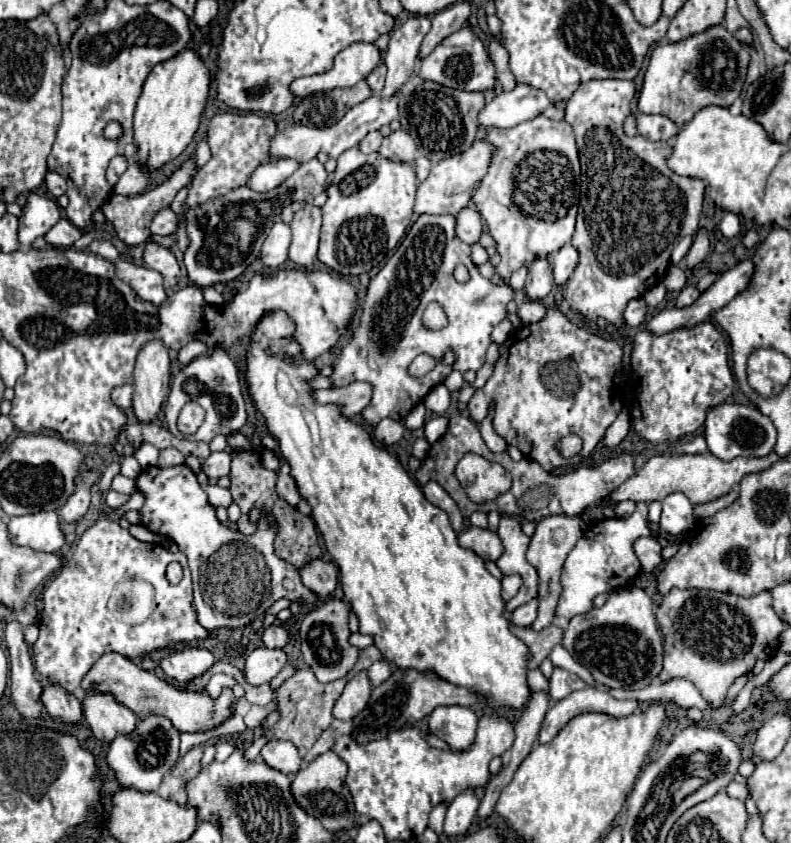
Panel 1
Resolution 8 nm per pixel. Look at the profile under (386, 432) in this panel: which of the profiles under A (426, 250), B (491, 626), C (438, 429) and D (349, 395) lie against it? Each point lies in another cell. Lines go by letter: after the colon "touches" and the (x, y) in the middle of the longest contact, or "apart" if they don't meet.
A: touches (390, 418)
B: touches (377, 443)
C: apart
D: apart

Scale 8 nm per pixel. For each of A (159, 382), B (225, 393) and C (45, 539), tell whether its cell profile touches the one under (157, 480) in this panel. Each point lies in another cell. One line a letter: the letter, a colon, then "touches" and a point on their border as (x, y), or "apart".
A: apart
B: apart
C: apart

